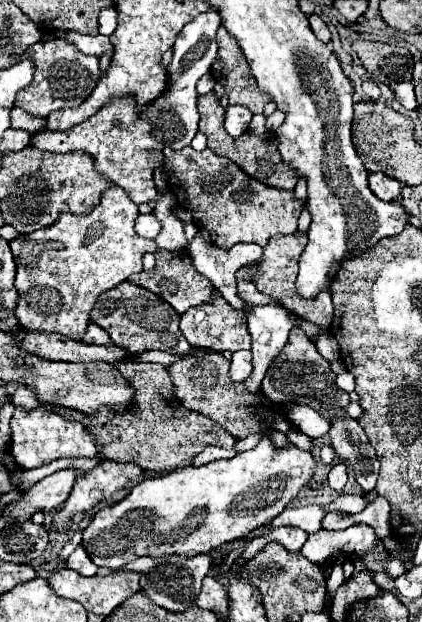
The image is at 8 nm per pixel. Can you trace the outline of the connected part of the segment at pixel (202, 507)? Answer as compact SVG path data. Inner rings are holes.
M262 432L262 440L248 452L242 452L230 460L214 460L204 466L186 466L174 470L166 476L142 480L132 488L132 492L114 506L102 508L96 512L94 520L84 530L82 544L86 546L88 556L96 566L120 568L130 562L134 556L164 556L164 554L206 554L212 548L242 538L252 530L268 524L276 518L284 506L302 490L304 484L314 474L316 460L310 452L296 448L294 444L286 444L284 448L276 448L272 444L270 432Z

